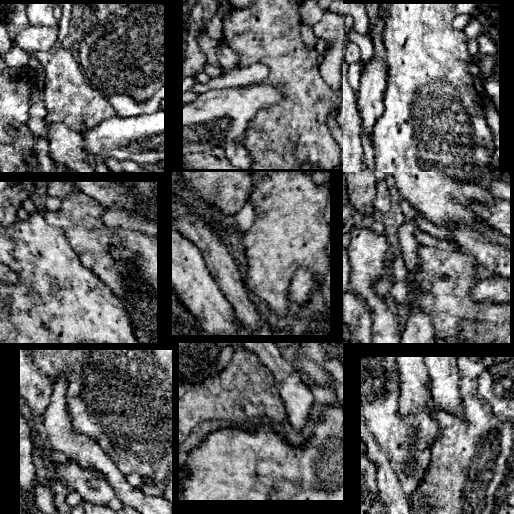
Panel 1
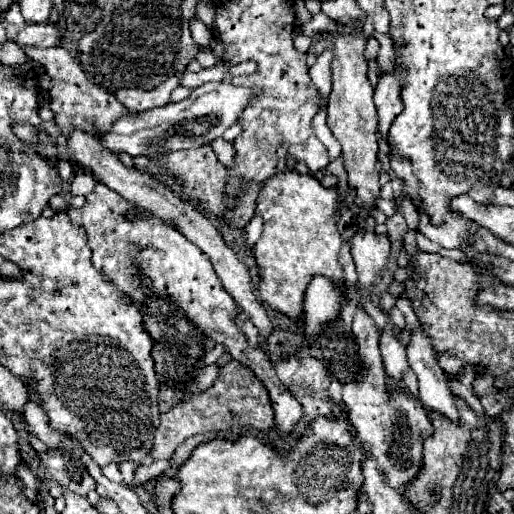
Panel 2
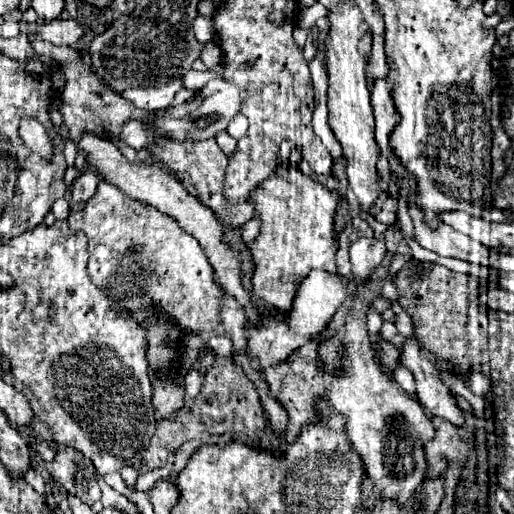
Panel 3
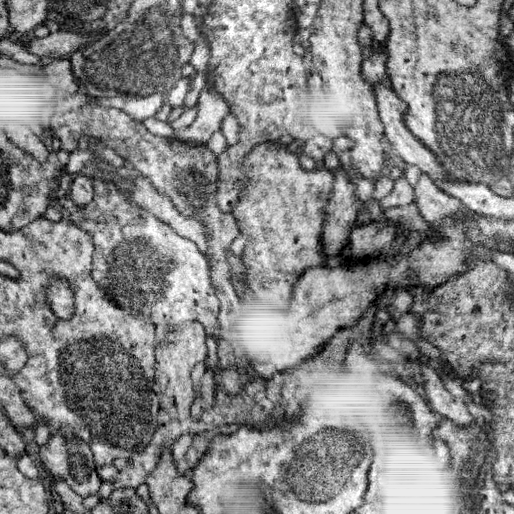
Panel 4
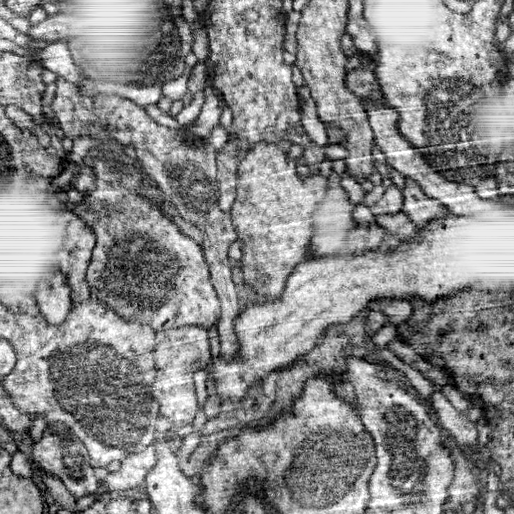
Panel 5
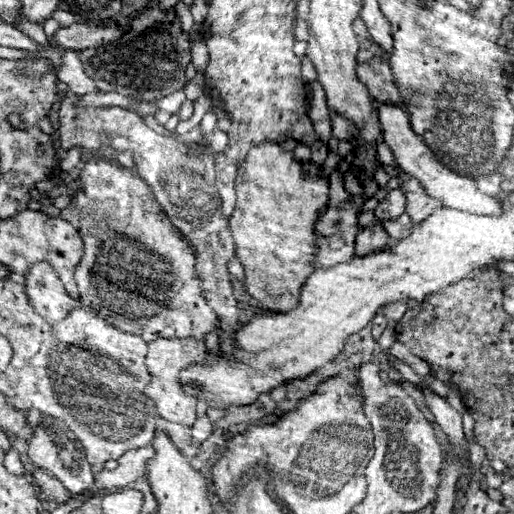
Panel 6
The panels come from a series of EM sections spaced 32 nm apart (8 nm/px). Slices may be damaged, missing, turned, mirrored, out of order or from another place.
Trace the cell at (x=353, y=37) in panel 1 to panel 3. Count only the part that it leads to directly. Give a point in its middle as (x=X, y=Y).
(x=378, y=64)

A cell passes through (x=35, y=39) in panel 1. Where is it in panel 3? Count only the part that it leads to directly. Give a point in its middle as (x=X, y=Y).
(x=59, y=32)

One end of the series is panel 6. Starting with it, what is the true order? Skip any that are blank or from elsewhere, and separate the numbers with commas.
6, 5, 4, 3, 2, 1

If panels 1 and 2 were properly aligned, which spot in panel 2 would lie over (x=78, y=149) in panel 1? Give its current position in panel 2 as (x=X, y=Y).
(x=93, y=149)

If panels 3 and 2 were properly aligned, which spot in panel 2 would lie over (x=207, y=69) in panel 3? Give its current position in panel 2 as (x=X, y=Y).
(x=202, y=69)

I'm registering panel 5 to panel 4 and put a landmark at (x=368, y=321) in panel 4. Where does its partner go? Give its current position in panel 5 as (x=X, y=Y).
(x=362, y=317)

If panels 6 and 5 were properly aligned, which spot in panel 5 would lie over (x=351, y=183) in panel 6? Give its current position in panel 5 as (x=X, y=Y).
(x=346, y=180)

